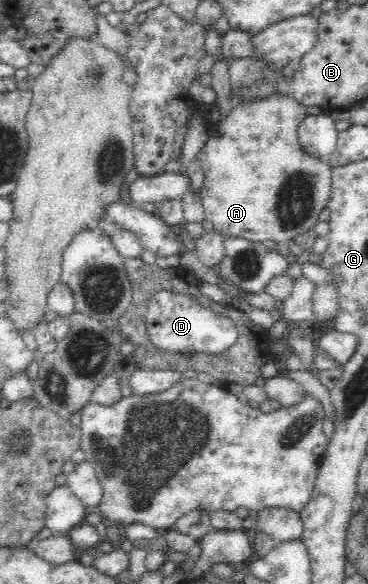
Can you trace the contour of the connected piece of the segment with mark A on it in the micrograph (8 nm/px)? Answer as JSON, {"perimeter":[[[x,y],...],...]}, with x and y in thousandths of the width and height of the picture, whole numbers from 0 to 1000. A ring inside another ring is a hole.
{"perimeter":[[[745,159],[707,170],[647,175],[598,207],[571,216],[565,241],[541,260],[554,295],[546,325],[554,375],[611,406],[652,406],[739,421],[796,413],[864,382],[864,368],[889,354],[899,332],[899,289],[883,272],[832,264],[810,243],[810,216],[837,200],[834,182],[796,166]]]}

